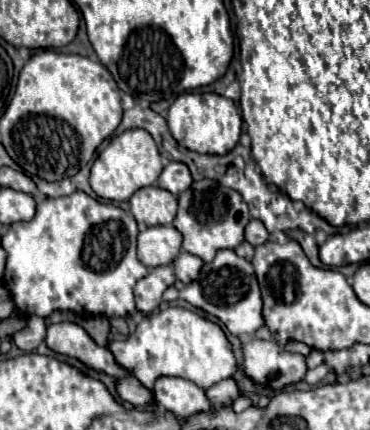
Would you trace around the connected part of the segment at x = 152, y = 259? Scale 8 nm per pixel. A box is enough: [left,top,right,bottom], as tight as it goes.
[137,225,181,269]

